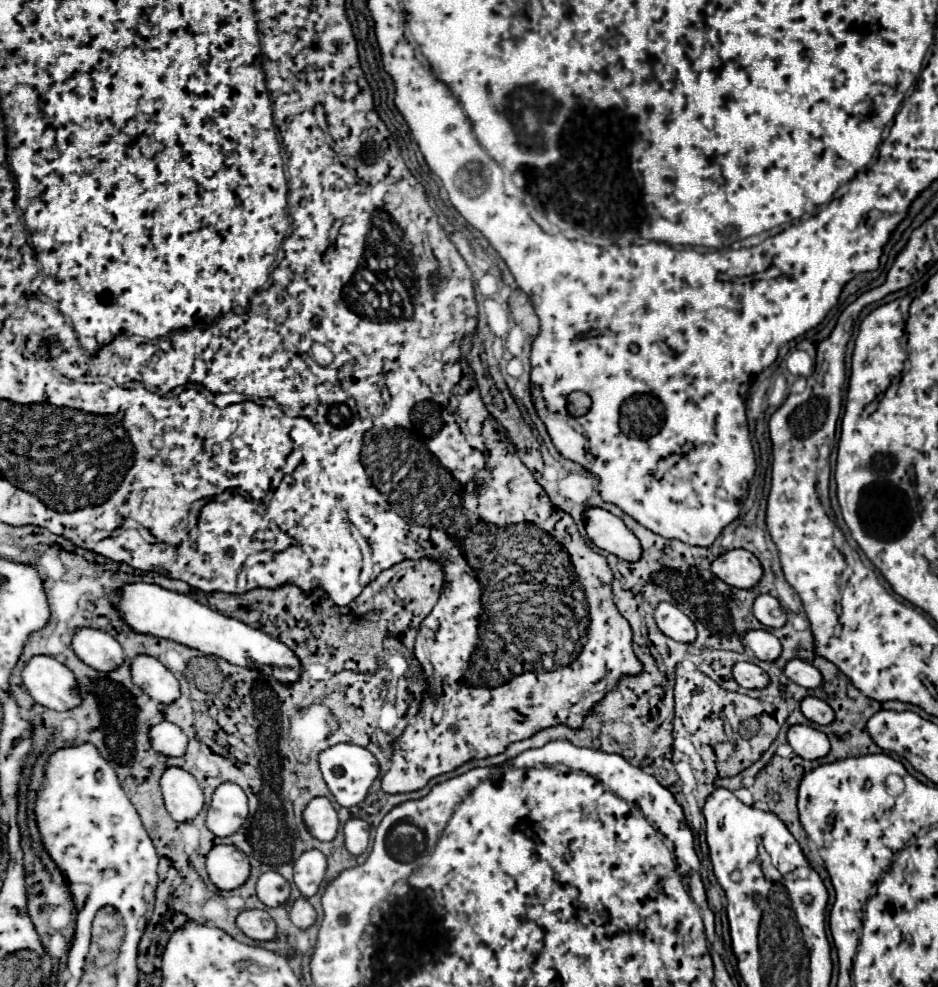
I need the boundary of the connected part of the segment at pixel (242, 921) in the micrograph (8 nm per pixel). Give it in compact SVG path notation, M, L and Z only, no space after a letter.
M242 910L236 918L238 928L252 940L272 940L276 936L276 922L266 910Z

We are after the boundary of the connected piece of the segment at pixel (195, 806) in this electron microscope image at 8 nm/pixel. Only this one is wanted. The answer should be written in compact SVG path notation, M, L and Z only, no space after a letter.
M178 766L164 770L160 778L166 810L178 822L192 820L204 806L204 794L194 776Z

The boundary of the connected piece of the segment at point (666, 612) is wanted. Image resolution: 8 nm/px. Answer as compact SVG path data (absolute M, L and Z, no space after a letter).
M660 602L654 610L654 620L656 620L658 628L676 642L694 642L696 640L696 628L694 628L692 620L674 604Z

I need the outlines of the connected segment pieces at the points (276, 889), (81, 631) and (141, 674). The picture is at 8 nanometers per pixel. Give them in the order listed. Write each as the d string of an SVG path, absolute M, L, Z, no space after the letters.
M264 872L258 878L256 892L266 906L280 906L290 896L290 884L278 872Z
M78 628L72 636L74 654L88 666L96 670L110 672L124 662L120 644L104 630L96 628Z
M146 654L136 656L130 664L130 672L132 672L132 682L138 688L142 688L150 698L162 704L170 704L180 696L180 686L174 674L152 656Z

